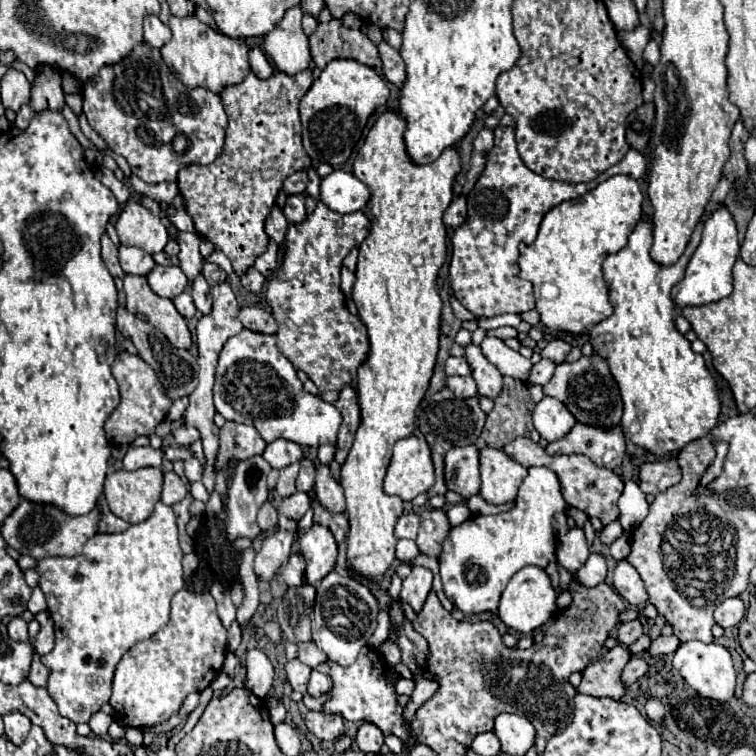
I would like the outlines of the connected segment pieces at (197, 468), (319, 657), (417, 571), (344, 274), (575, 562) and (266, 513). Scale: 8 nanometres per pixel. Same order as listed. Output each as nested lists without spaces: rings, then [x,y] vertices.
[[[195,457],[185,459],[185,475],[187,475],[187,479],[191,483],[193,481],[201,481],[201,473],[203,473],[203,467],[201,467],[201,463]]]
[[[313,641],[299,643],[299,661],[305,663],[305,665],[309,665],[311,669],[315,669],[317,665],[321,665],[321,663],[327,661],[327,655]]]
[[[413,567],[413,571],[403,579],[401,599],[405,603],[409,603],[415,613],[421,611],[429,591],[431,591],[431,581],[433,581],[433,573],[425,567]]]
[[[341,269],[341,289],[345,293],[347,299],[351,299],[351,291],[353,291],[353,285],[355,285],[355,273],[351,273],[349,269]]]
[[[573,527],[569,529],[563,537],[559,537],[559,545],[557,545],[557,559],[559,563],[569,569],[573,575],[575,571],[587,561],[589,557],[589,545],[585,539],[585,533],[581,527]]]
[[[265,501],[261,505],[259,515],[257,515],[257,523],[259,523],[261,529],[269,529],[269,527],[273,527],[277,523],[277,511],[275,511],[275,507],[269,501]]]

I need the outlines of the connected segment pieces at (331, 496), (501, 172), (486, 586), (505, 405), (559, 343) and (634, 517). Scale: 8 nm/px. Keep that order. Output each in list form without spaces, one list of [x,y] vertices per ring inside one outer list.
[[[327,465],[317,467],[317,477],[315,477],[315,493],[317,501],[331,513],[345,513],[345,495],[341,483],[337,483],[331,477],[331,471]]]
[[[499,125],[495,129],[495,145],[487,153],[485,171],[481,173],[475,187],[467,195],[467,221],[465,221],[463,227],[457,227],[453,231],[453,237],[451,237],[453,249],[451,249],[449,281],[451,281],[451,289],[453,289],[455,297],[461,301],[463,307],[467,307],[477,317],[495,317],[495,315],[501,315],[501,313],[523,313],[523,311],[535,309],[533,285],[519,277],[519,265],[517,265],[517,261],[519,261],[519,243],[533,243],[535,237],[537,237],[537,229],[539,229],[539,223],[541,223],[543,215],[549,209],[553,209],[555,205],[559,205],[561,201],[577,199],[577,197],[585,195],[587,191],[591,191],[595,185],[599,185],[601,181],[605,181],[607,177],[613,177],[613,175],[619,175],[619,173],[629,175],[633,179],[639,179],[645,173],[645,169],[647,169],[647,163],[645,163],[643,155],[635,149],[629,149],[629,153],[617,165],[613,165],[611,169],[601,173],[591,183],[573,185],[573,183],[549,181],[549,179],[533,173],[531,169],[527,169],[527,165],[521,161],[521,157],[517,153],[513,127]]]
[[[531,467],[529,475],[523,479],[515,507],[497,513],[497,515],[473,515],[465,523],[451,527],[445,543],[443,553],[439,555],[441,579],[443,579],[443,593],[445,597],[463,613],[483,613],[483,611],[497,611],[499,597],[507,585],[507,581],[525,565],[535,565],[545,569],[549,561],[555,559],[555,531],[553,531],[553,515],[565,511],[565,501],[561,495],[557,475],[547,467]]]
[[[503,377],[503,391],[495,399],[493,411],[487,415],[481,443],[487,447],[505,447],[515,437],[529,437],[535,443],[539,441],[539,433],[533,427],[533,399],[523,381],[513,377]]]
[[[557,339],[557,341],[551,341],[551,343],[547,343],[547,345],[543,347],[541,355],[543,355],[545,359],[551,359],[551,361],[555,361],[555,363],[563,363],[563,361],[567,359],[569,351],[571,351],[571,345],[569,345],[567,341],[563,341],[563,339]]]
[[[635,481],[625,483],[617,507],[619,507],[619,523],[623,525],[625,531],[635,531],[649,513],[649,503],[645,501],[645,493],[639,489]]]

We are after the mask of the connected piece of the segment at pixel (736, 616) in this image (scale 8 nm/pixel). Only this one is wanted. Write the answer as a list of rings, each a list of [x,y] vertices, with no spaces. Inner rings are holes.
[[[739,597],[727,599],[723,601],[717,609],[715,609],[715,621],[717,625],[721,625],[723,629],[731,629],[737,623],[741,623],[741,619],[745,617],[745,603]]]

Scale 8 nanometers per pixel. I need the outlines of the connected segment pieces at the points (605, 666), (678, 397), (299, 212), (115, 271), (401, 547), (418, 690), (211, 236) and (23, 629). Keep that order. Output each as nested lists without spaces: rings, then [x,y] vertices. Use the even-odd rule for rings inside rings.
[[[623,645],[609,649],[605,655],[601,655],[597,661],[589,663],[581,671],[583,679],[577,691],[585,695],[593,695],[593,697],[621,699],[625,693],[625,687],[621,683],[621,671],[629,659],[631,655]]]
[[[722,177],[677,263],[659,265],[651,259],[653,223],[647,219],[641,219],[635,225],[627,247],[607,255],[603,261],[613,315],[589,329],[589,341],[595,353],[609,363],[611,375],[619,385],[625,405],[621,421],[623,433],[635,445],[655,455],[677,453],[717,425],[721,409],[717,385],[705,367],[703,355],[695,353],[691,343],[675,327],[671,289],[683,279],[685,265],[701,241],[705,219],[723,203],[732,188],[733,182]]]
[[[291,195],[287,197],[287,203],[283,207],[283,213],[289,223],[297,225],[307,219],[307,209],[305,209],[305,195]]]
[[[105,233],[103,237],[101,237],[101,255],[103,255],[103,261],[105,261],[105,265],[107,265],[107,269],[111,271],[111,275],[113,277],[125,277],[125,271],[121,269],[121,265],[119,265],[119,259],[117,259],[117,247],[113,245],[113,241],[109,239],[109,235]]]
[[[399,539],[397,541],[397,559],[399,561],[409,561],[415,555],[419,555],[419,549],[417,549],[415,541],[409,541],[409,539]]]
[[[413,675],[413,677],[415,677],[415,681],[417,681],[417,687],[415,687],[413,695],[411,695],[411,701],[409,701],[407,709],[405,709],[405,719],[407,719],[407,721],[411,721],[411,717],[415,715],[415,711],[417,711],[429,697],[433,697],[435,691],[439,689],[439,685],[435,685],[435,681],[427,681],[427,679],[423,679],[421,675]]]
[[[305,69],[297,75],[285,75],[275,71],[269,79],[259,79],[253,71],[239,83],[227,85],[221,91],[221,103],[229,117],[225,147],[221,155],[211,165],[187,165],[179,171],[177,185],[179,195],[185,201],[185,211],[193,219],[195,231],[199,237],[211,241],[217,251],[225,253],[233,265],[233,271],[241,277],[253,267],[253,261],[267,251],[269,237],[265,233],[265,219],[275,205],[283,181],[301,169],[311,165],[303,145],[301,145],[301,119],[299,119],[299,101],[313,83],[311,69]]]
[[[15,617],[9,621],[7,625],[9,629],[9,637],[13,641],[29,641],[29,635],[27,635],[27,621],[21,619],[21,617]]]

